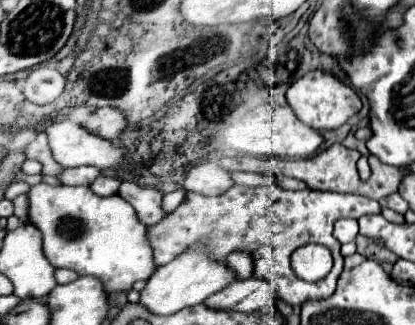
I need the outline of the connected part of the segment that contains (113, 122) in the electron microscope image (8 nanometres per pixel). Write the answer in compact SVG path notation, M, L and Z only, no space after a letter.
M99 108L91 114L91 118L83 126L101 138L115 140L127 126L127 118L117 108Z

